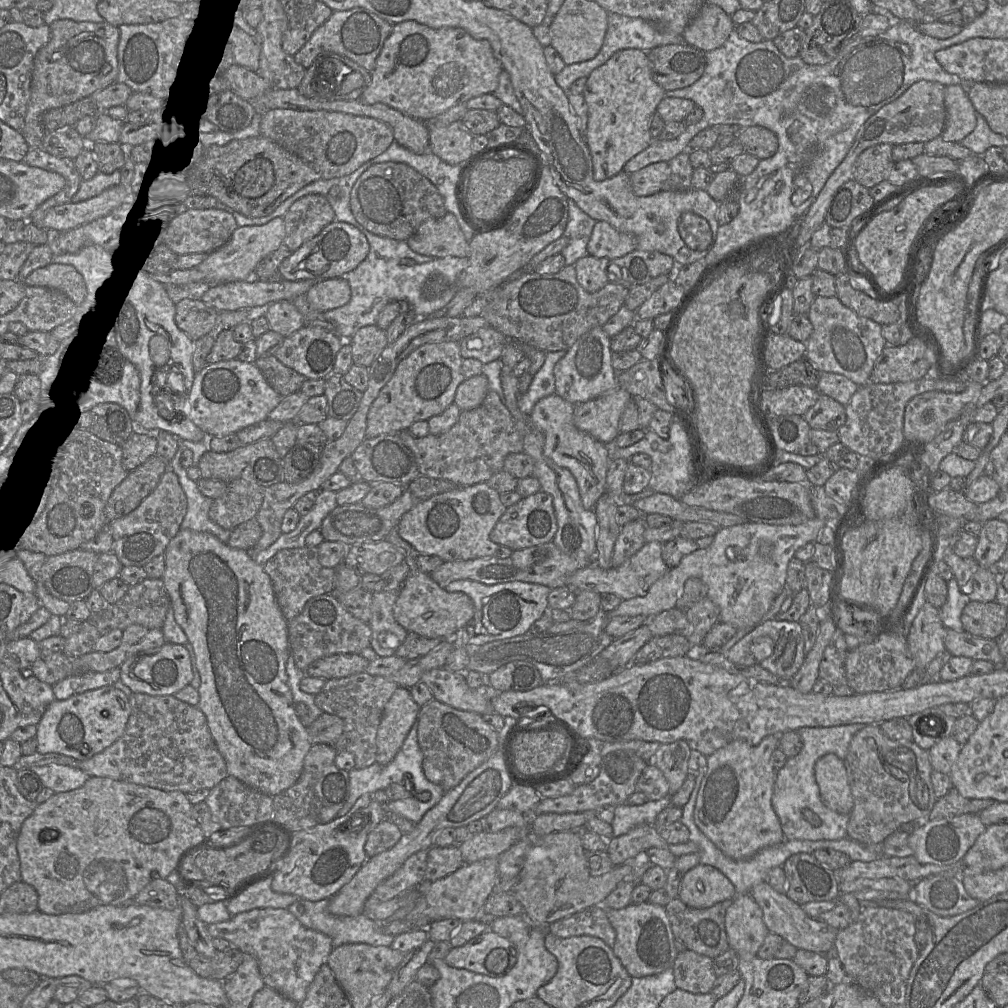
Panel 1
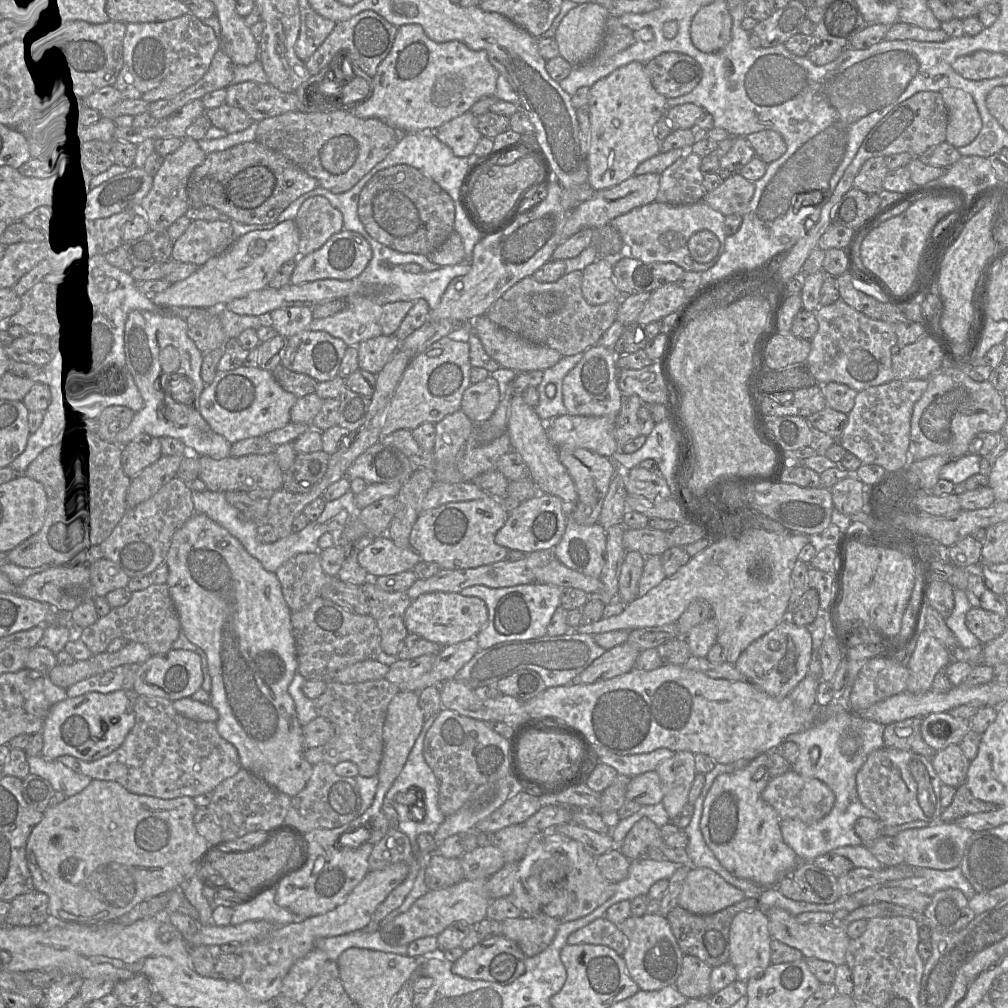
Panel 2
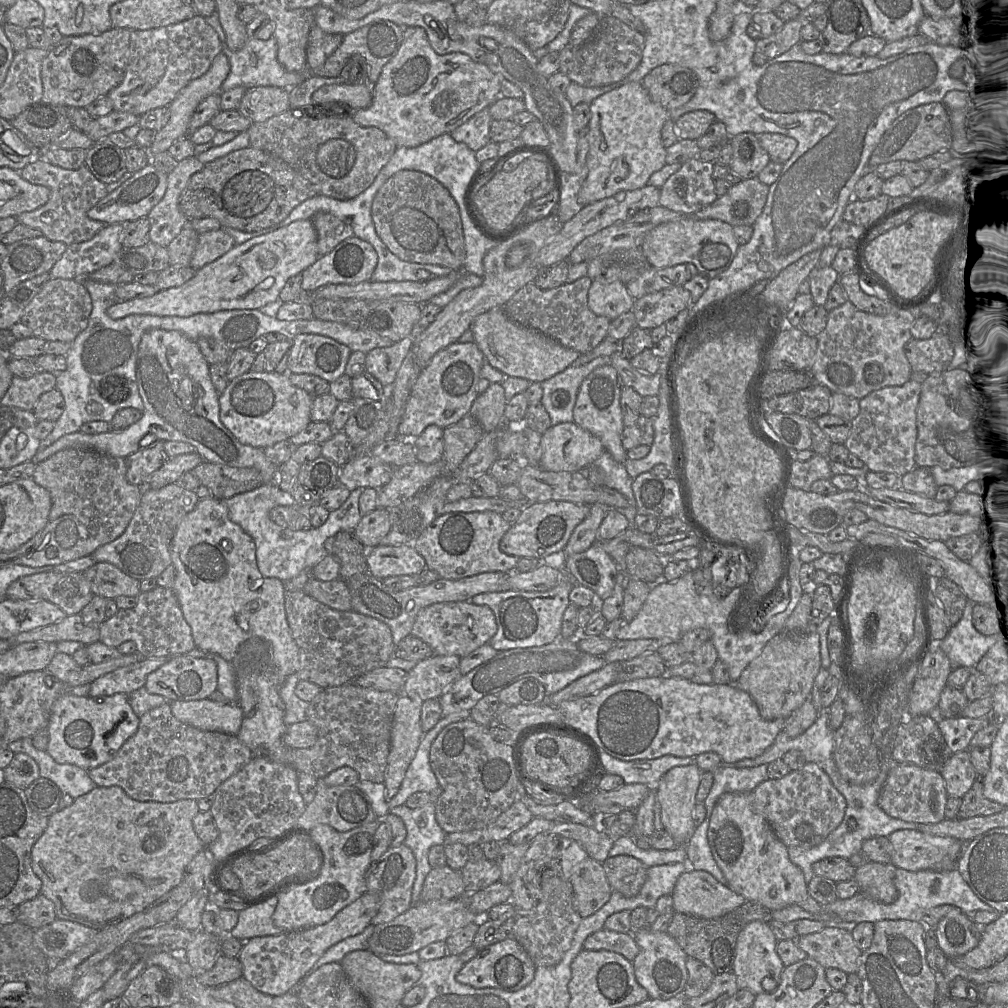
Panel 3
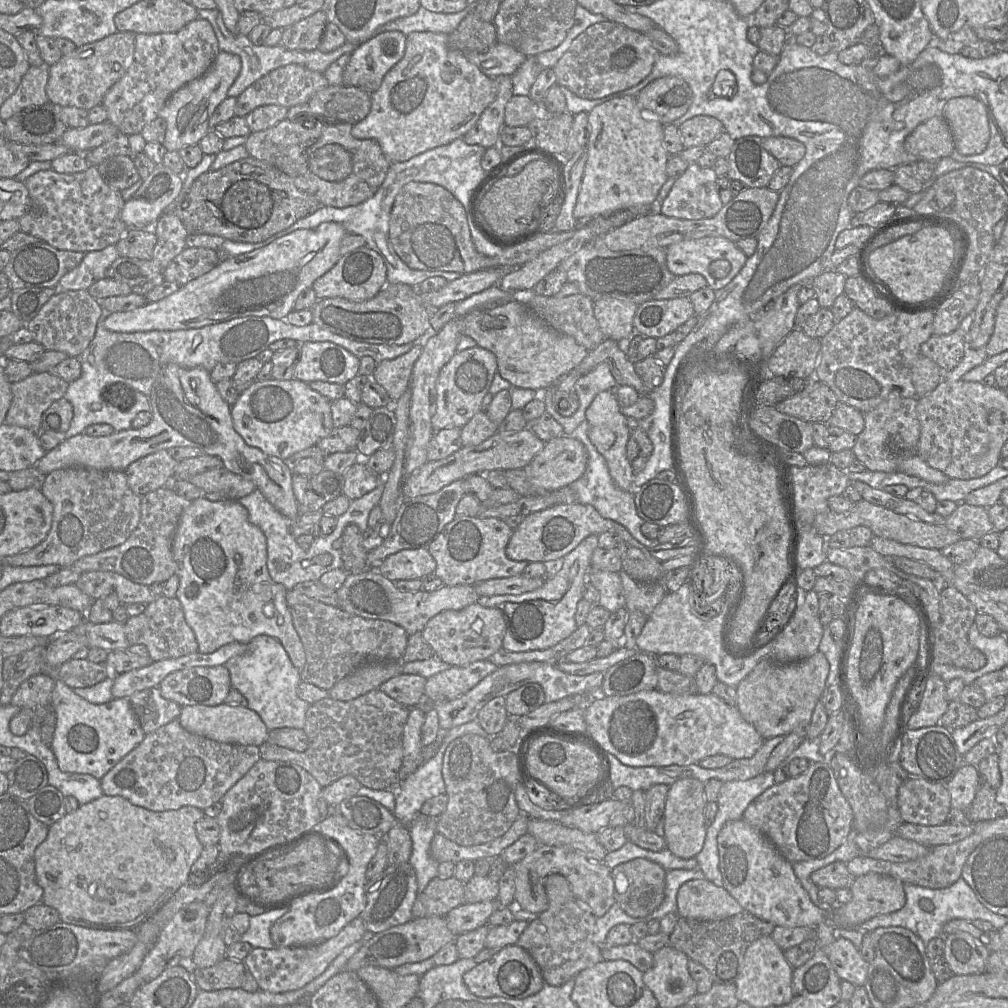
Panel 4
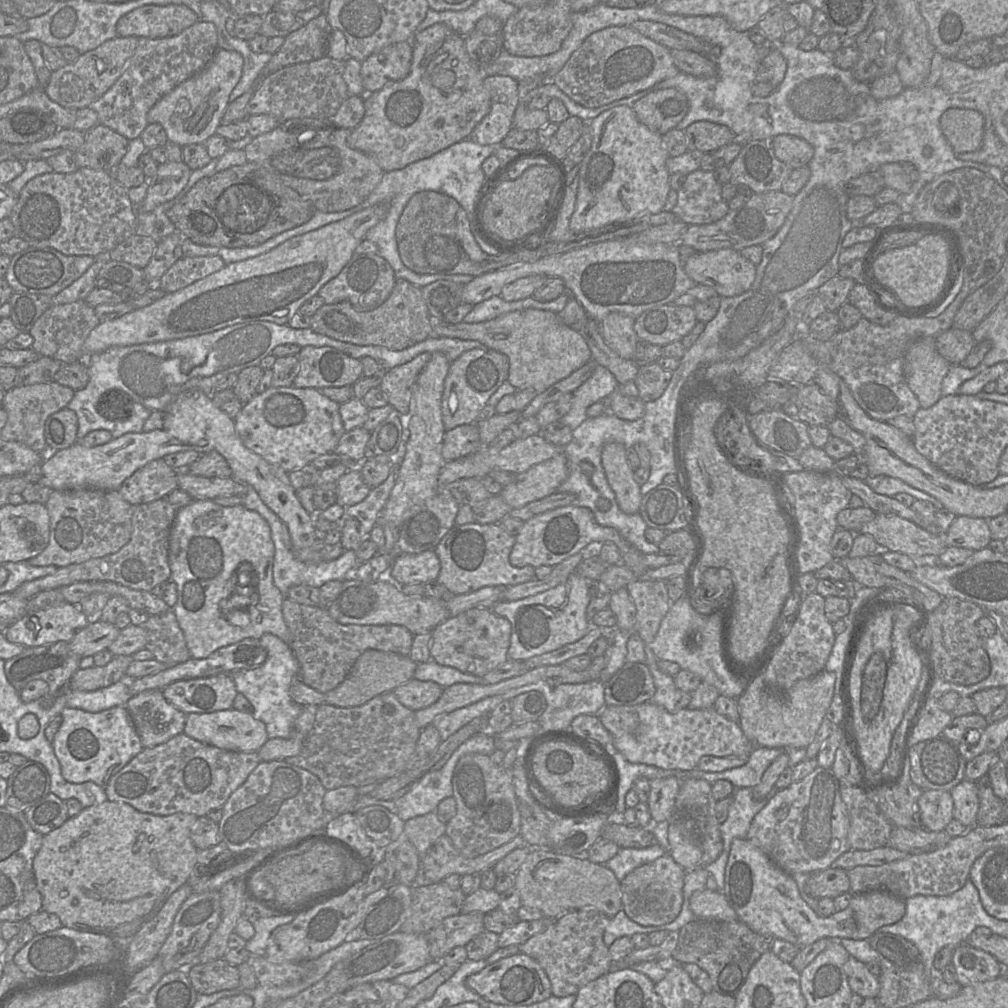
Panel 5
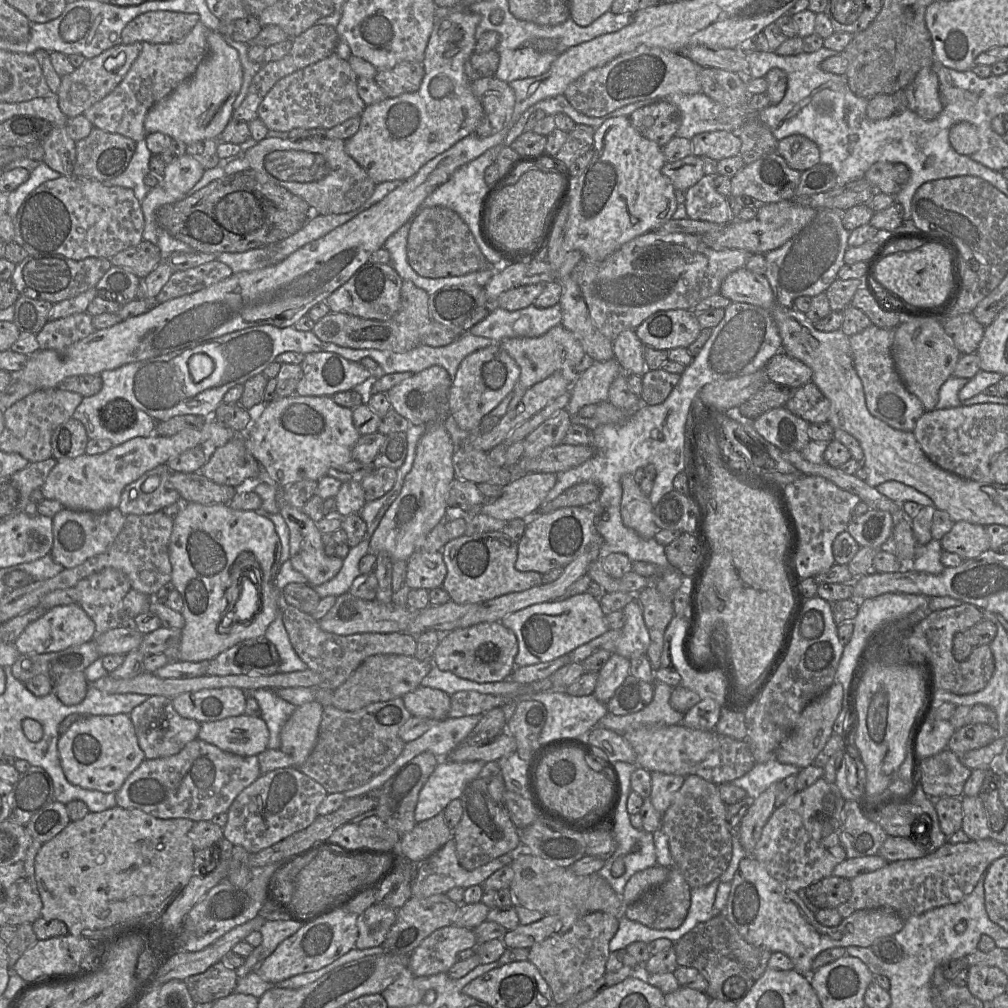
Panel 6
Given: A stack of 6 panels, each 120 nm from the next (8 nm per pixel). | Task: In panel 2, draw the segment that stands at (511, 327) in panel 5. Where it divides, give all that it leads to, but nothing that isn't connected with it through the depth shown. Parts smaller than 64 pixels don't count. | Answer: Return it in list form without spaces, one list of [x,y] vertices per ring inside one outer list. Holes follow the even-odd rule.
[[[482,315],[471,323],[486,353],[503,368],[516,372],[546,370],[563,356],[545,345],[529,342],[509,332]]]

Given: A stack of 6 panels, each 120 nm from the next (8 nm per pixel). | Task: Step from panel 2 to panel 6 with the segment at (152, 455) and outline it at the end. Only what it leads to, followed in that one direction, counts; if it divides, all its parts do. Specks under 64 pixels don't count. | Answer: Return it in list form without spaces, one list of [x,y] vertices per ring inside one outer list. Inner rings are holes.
[[[160,464],[127,485],[120,498],[119,509],[125,515],[145,515],[163,511],[181,499],[169,482],[171,470]]]

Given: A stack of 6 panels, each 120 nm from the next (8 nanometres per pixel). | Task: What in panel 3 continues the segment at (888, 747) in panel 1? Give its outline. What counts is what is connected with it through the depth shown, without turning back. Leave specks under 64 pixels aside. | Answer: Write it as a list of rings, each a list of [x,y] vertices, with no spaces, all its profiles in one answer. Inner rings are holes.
[[[895,763],[887,772],[879,793],[878,805],[893,818],[906,822],[933,824],[946,819],[947,798],[945,781],[940,772],[913,764]]]

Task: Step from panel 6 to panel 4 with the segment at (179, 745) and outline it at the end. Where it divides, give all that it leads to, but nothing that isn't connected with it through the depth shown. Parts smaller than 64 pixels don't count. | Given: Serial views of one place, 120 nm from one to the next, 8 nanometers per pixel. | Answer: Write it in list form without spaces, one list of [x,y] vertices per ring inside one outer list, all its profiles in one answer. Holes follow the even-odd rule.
[[[158,687],[136,692],[128,699],[145,734],[177,720],[181,711],[181,706],[164,698]]]

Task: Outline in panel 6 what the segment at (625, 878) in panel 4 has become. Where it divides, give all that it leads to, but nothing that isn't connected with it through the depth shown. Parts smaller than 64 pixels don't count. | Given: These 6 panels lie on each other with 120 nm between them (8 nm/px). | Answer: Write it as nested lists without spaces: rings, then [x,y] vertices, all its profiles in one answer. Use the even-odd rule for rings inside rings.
[[[671,867],[662,885],[628,905],[625,912],[630,920],[652,929],[677,929],[687,916],[690,902],[690,886],[681,873]]]

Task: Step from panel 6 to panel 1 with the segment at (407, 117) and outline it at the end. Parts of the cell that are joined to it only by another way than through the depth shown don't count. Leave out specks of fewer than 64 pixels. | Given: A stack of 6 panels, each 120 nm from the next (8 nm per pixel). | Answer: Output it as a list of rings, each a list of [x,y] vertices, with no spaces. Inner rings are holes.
[[[404,21],[393,25],[370,73],[371,83],[362,92],[360,101],[367,105],[382,103],[413,119],[427,121],[474,97],[493,94],[502,69],[487,40],[476,40],[462,28],[433,29],[416,21]]]

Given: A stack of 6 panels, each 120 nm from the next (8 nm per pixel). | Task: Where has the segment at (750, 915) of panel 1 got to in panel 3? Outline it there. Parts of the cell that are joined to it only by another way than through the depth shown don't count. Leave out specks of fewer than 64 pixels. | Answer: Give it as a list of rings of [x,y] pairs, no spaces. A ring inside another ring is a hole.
[[[752,921],[741,930],[737,938],[736,956],[733,966],[739,989],[747,989],[755,996],[764,993],[762,980],[766,977],[774,979],[777,988],[781,980],[781,973],[785,967],[776,952],[777,942],[770,925],[763,921]]]

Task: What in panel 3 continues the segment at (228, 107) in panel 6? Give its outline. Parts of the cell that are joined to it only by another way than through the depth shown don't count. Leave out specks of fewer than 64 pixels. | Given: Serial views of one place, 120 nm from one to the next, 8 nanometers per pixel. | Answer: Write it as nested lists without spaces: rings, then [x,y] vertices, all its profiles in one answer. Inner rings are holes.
[[[222,52],[219,53],[213,60],[210,68],[199,78],[196,78],[183,87],[175,98],[168,105],[169,119],[166,125],[156,132],[153,142],[148,151],[148,157],[151,162],[151,158],[159,153],[166,152],[168,148],[177,140],[188,137],[189,134],[189,122],[196,110],[197,106],[207,97],[219,94],[222,84],[226,79],[230,71],[230,64],[227,56]]]

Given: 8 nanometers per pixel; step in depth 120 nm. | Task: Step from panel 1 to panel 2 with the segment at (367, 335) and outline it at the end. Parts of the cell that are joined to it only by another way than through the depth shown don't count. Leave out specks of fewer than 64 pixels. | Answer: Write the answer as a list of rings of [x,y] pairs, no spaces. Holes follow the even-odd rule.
[[[380,335],[360,342],[358,350],[358,366],[360,369],[377,374],[392,358],[401,345],[395,336]]]

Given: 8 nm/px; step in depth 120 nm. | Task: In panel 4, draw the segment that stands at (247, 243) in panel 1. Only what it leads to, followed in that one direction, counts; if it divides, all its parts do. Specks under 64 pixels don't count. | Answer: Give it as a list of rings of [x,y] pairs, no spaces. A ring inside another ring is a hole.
[[[335,222],[321,223],[316,228],[295,230],[264,247],[227,257],[206,274],[191,280],[177,292],[157,302],[146,303],[130,311],[111,313],[104,320],[104,326],[113,332],[134,333],[197,329],[246,316],[286,320],[287,315],[294,310],[298,296],[304,290],[312,288],[315,280],[329,271],[339,260],[341,242],[346,233],[345,228]]]

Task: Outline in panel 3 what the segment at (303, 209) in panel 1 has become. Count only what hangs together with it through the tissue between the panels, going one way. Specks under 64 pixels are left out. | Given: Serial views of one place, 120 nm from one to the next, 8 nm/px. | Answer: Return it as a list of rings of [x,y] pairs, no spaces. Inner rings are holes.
[[[318,212],[311,221],[316,230],[320,256],[331,252],[343,240],[354,236],[349,224],[330,213]]]

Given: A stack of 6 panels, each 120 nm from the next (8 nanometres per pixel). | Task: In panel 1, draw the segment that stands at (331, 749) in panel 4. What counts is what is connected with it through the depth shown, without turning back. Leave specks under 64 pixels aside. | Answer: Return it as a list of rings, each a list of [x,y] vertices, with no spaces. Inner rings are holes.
[[[361,672],[344,678],[326,680],[321,691],[315,695],[315,704],[324,713],[336,715],[343,720],[343,734],[333,746],[336,752],[350,752],[354,756],[355,768],[364,769],[376,762],[377,729],[384,706],[397,688],[395,682],[385,677]]]

